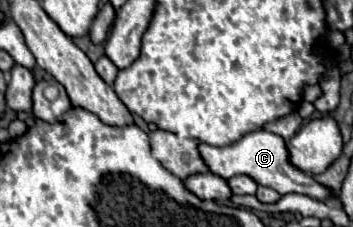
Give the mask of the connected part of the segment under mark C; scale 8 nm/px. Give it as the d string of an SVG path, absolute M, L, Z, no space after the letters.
M255 130L247 136L243 136L239 142L235 142L231 146L223 146L223 148L199 144L199 154L201 154L203 162L207 164L209 172L223 178L223 180L229 180L231 176L237 176L237 174L245 174L245 176L251 176L257 184L273 188L279 194L297 192L297 194L305 194L305 196L311 196L321 202L327 202L333 198L333 192L329 188L317 184L311 176L303 174L301 170L297 170L289 162L285 140L273 132L267 132L267 130Z

